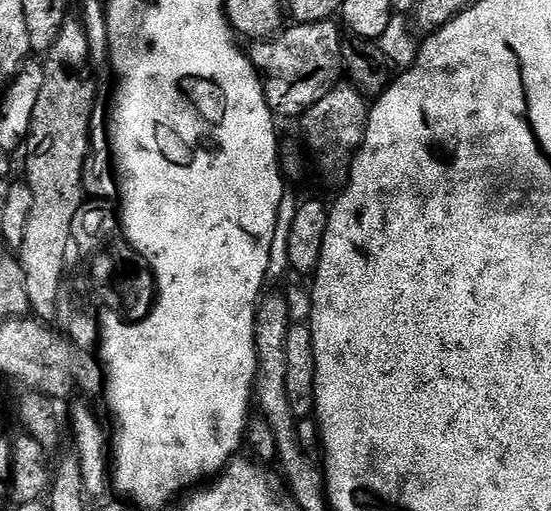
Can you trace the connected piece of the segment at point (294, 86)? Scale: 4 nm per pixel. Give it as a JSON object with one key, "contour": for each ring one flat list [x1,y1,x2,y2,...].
{"contour":[[334,20,289,25,272,39,262,39,248,48,247,54,253,68,265,86,267,105,274,116,294,115,300,117,320,97,336,86,342,74,342,41,340,24]]}

